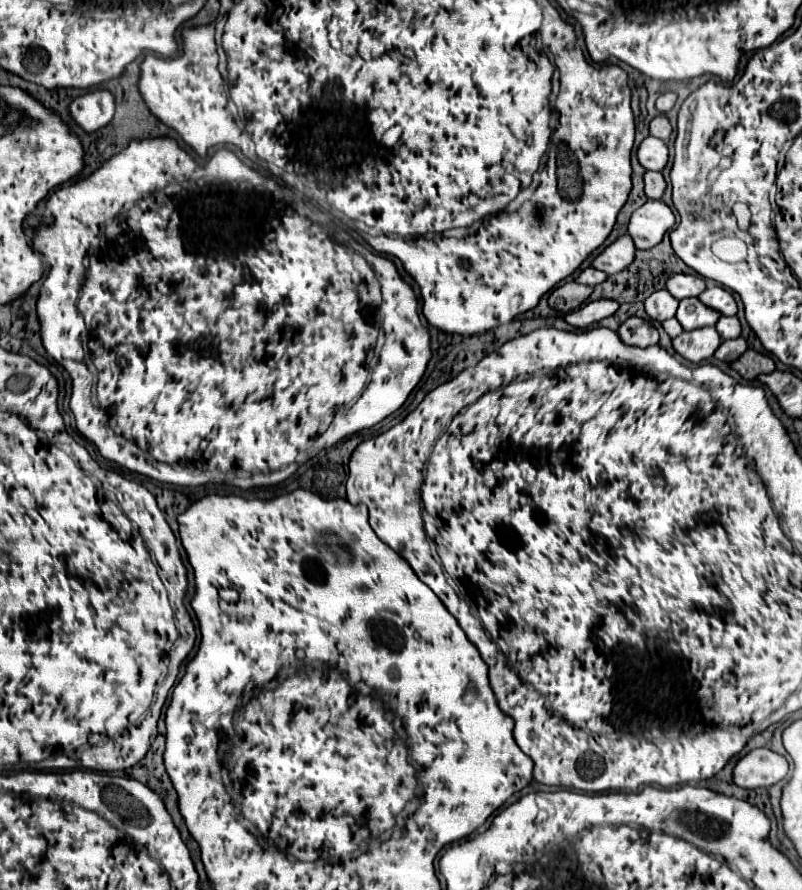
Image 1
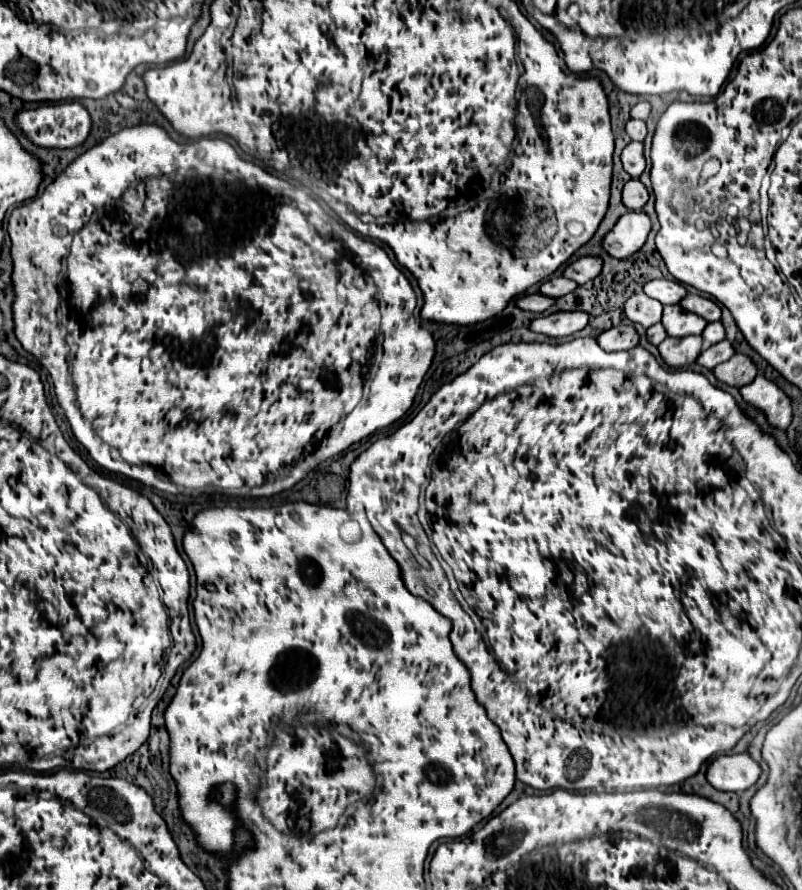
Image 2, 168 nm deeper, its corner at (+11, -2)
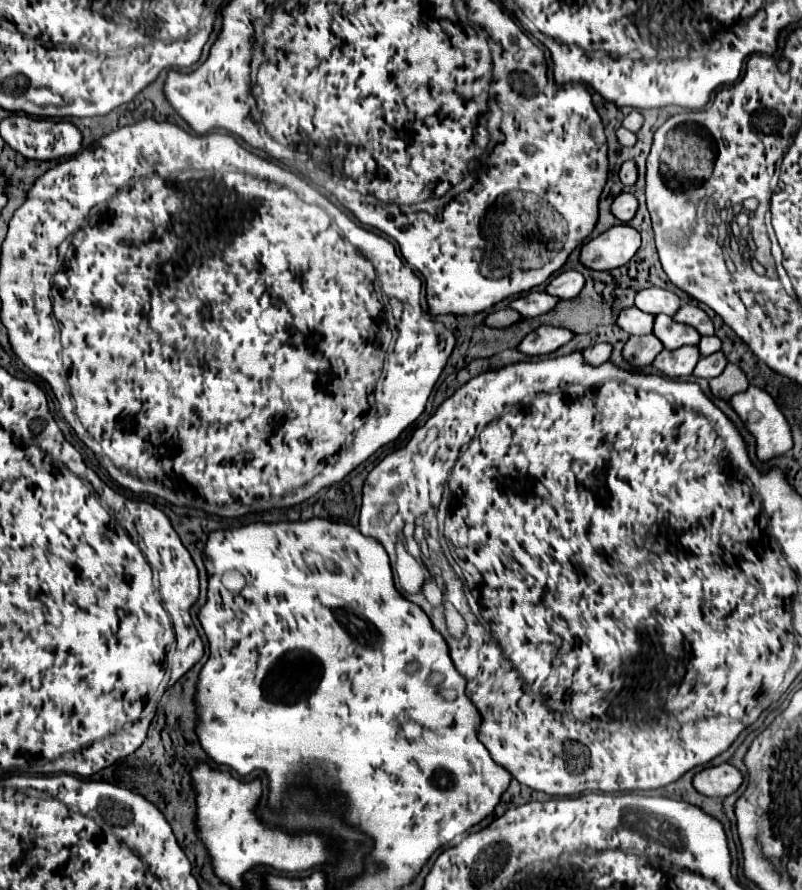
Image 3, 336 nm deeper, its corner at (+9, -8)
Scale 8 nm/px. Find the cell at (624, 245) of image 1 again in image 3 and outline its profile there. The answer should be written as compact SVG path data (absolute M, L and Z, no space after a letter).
M564 271L564 273L560 273L558 277L554 277L548 283L546 293L556 295L560 299L574 299L582 291L584 283L586 283L586 279L584 279L582 273L578 273L578 271Z

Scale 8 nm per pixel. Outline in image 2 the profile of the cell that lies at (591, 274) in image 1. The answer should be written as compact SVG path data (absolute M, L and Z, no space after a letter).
M552 277L550 281L546 281L546 283L540 285L538 293L544 295L544 297L550 297L550 299L558 299L558 297L562 297L562 295L572 293L576 287L578 287L578 285L576 285L574 281L568 281L566 277Z

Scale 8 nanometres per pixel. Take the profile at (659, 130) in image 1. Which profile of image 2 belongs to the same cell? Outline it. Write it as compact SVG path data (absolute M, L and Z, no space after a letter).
M630 119L626 123L626 133L632 141L644 141L646 137L646 123L644 121L636 121L636 119Z

